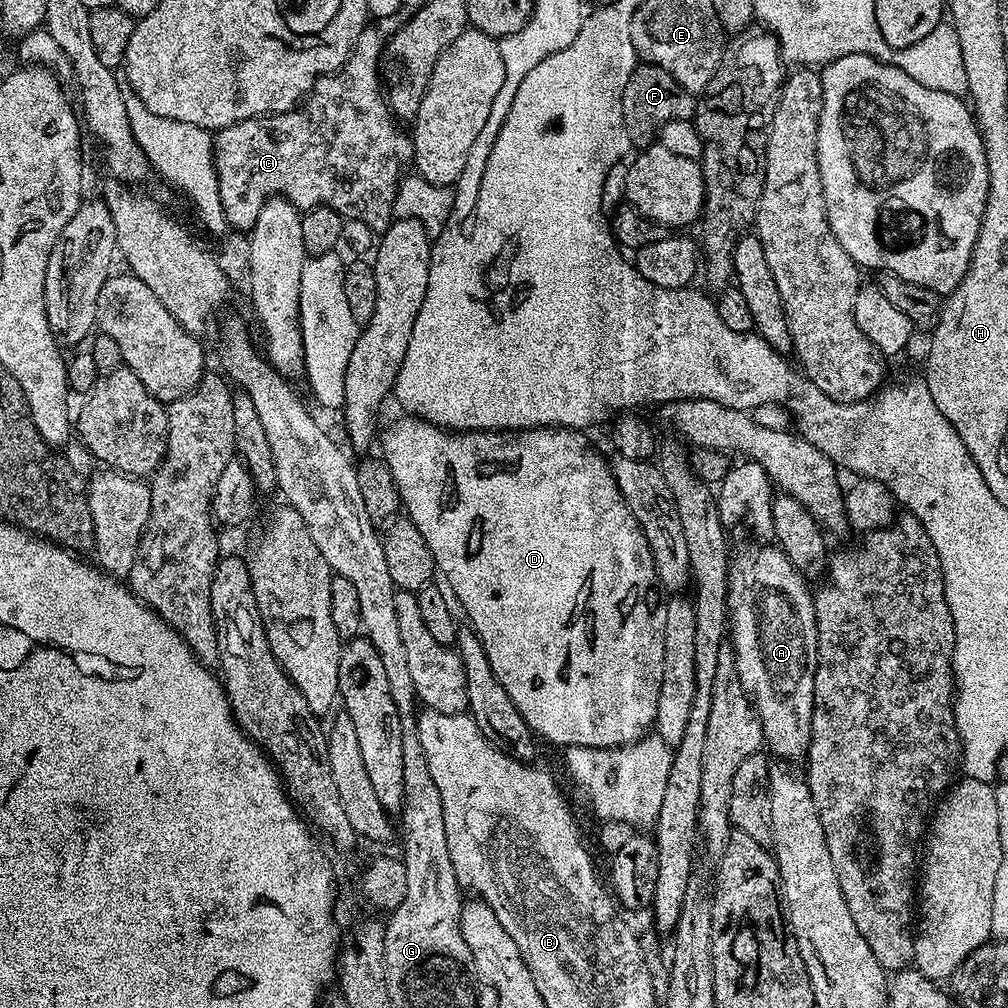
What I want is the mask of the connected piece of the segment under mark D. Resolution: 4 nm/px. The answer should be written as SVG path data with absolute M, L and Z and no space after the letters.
M404 414L401 417L401 420L394 421L385 432L383 429L379 433L378 448L380 444L381 450L384 451L382 459L387 464L390 474L398 486L400 503L407 519L412 520L414 526L418 526L418 534L422 534L422 538L426 538L426 546L430 546L430 554L436 563L436 572L439 575L444 575L445 582L452 587L453 593L451 592L451 595L454 597L454 600L454 595L456 595L457 602L464 607L464 612L468 615L469 620L467 620L467 623L482 642L482 646L486 650L486 658L490 658L490 670L494 670L494 678L498 678L502 690L506 690L506 694L510 694L510 702L514 702L518 714L522 714L522 718L526 718L526 722L531 726L533 733L541 741L549 740L550 743L557 744L560 750L567 750L569 748L623 748L635 741L644 739L645 736L653 731L656 715L658 714L658 694L662 686L664 631L666 630L665 601L663 599L660 600L662 592L658 587L654 558L652 557L650 546L646 542L646 534L642 534L642 526L638 526L638 518L634 518L634 514L628 509L622 494L618 490L616 479L612 473L611 463L607 459L604 461L600 457L598 449L591 448L588 445L588 440L584 437L587 435L583 431L567 426L541 426L539 428L521 428L519 430L445 430L411 414Z

